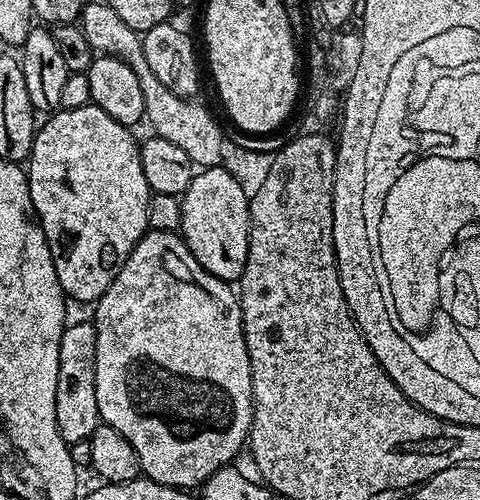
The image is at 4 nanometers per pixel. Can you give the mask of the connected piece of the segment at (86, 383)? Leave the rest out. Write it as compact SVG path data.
M95 323L72 324L65 327L58 350L58 390L56 391L56 421L62 438L71 446L86 440L102 423L98 398L94 390L96 373Z

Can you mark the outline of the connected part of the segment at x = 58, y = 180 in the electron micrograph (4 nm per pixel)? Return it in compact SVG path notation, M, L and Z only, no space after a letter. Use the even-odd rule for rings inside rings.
M91 102L83 104L81 108L66 108L57 110L47 117L48 120L39 125L36 129L36 137L32 139L32 152L26 161L26 171L28 173L28 189L32 199L32 211L35 219L44 231L46 242L50 246L50 254L54 262L54 270L58 274L58 282L62 286L65 297L69 301L81 300L82 303L91 305L99 300L100 296L108 289L110 282L114 282L116 272L122 270L130 250L134 250L136 243L144 237L144 233L149 231L148 227L148 198L150 189L146 182L146 174L142 174L142 158L140 157L140 144L132 137L133 129L126 125L119 124L110 118L106 111Z

